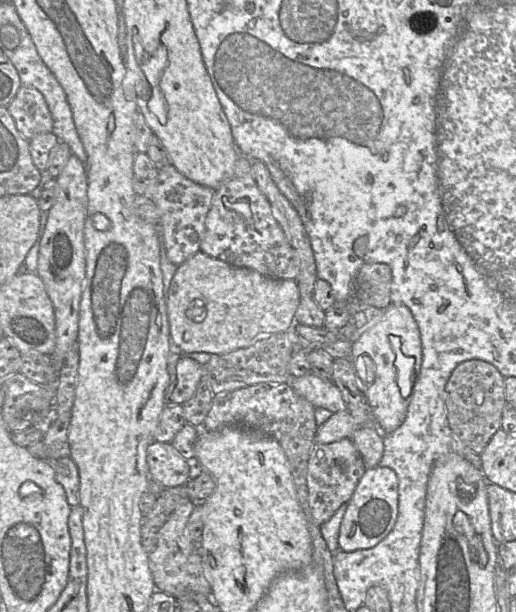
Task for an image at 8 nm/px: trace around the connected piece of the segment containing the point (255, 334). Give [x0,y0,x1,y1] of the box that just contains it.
[166,252,300,355]

